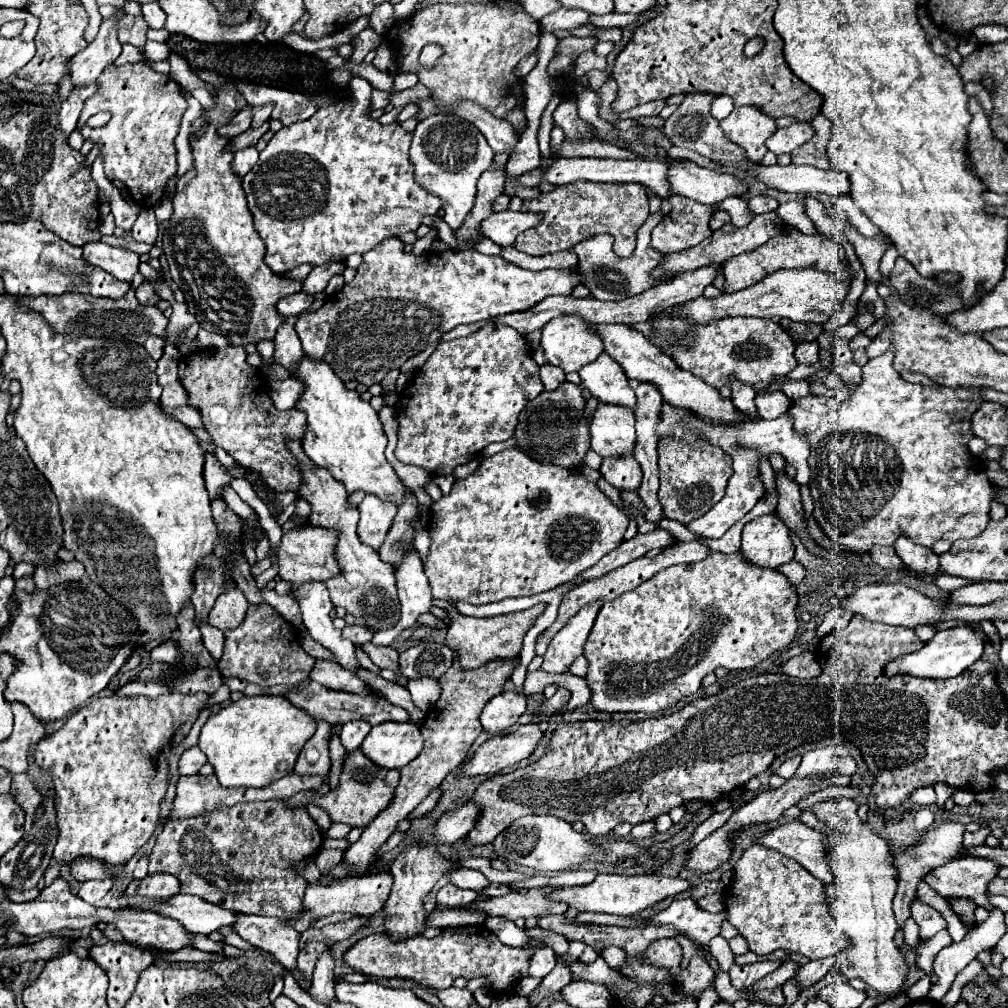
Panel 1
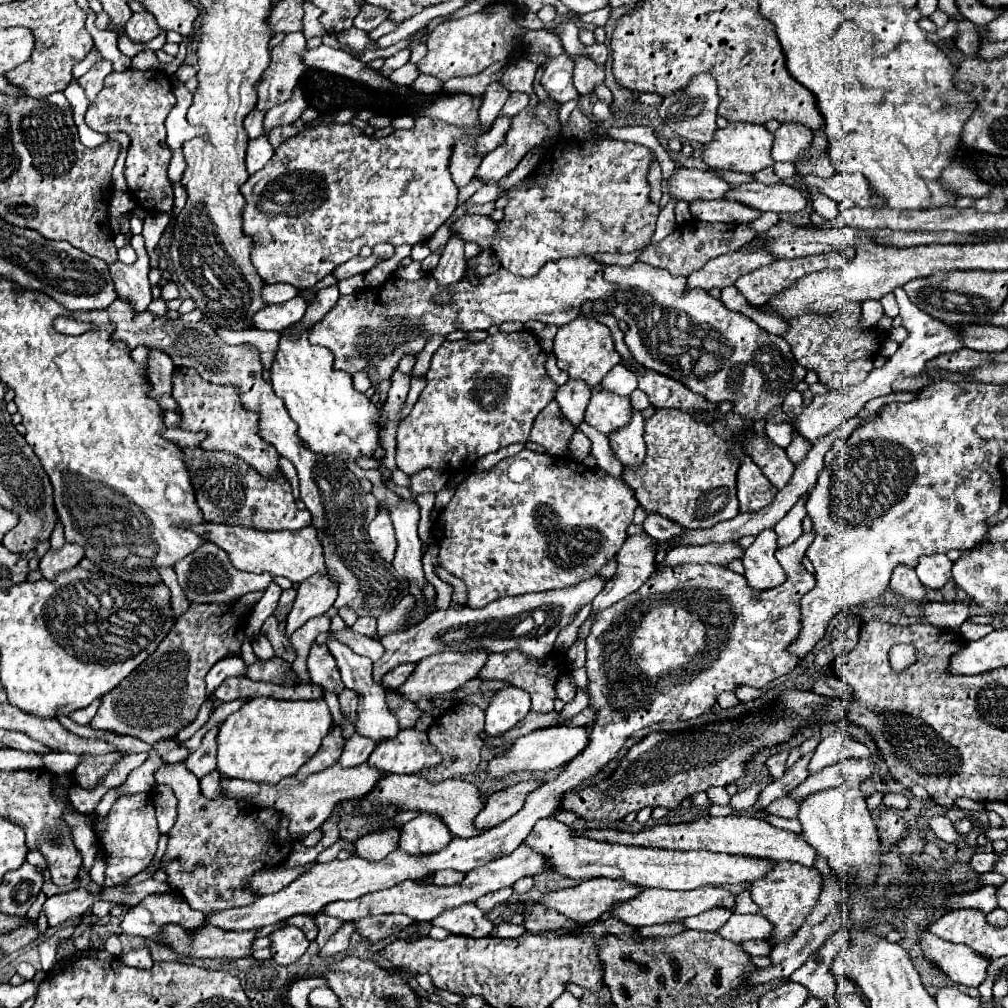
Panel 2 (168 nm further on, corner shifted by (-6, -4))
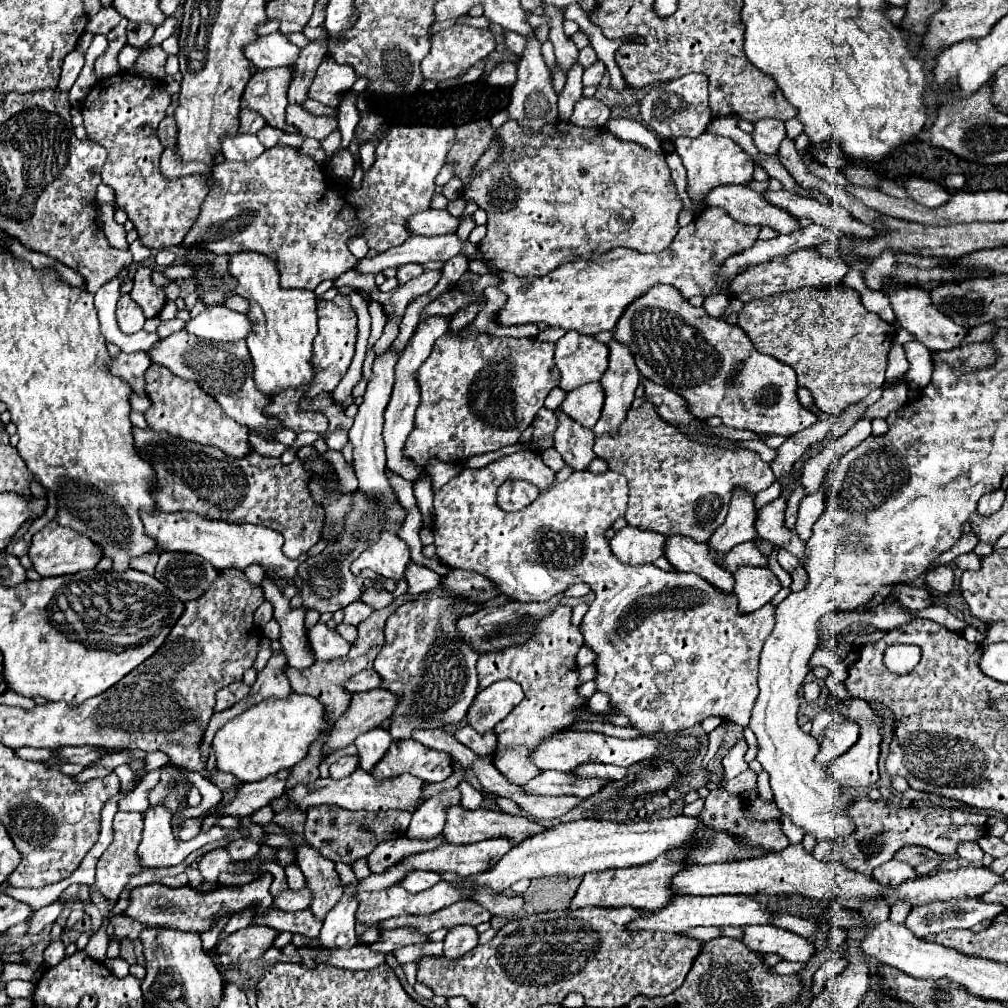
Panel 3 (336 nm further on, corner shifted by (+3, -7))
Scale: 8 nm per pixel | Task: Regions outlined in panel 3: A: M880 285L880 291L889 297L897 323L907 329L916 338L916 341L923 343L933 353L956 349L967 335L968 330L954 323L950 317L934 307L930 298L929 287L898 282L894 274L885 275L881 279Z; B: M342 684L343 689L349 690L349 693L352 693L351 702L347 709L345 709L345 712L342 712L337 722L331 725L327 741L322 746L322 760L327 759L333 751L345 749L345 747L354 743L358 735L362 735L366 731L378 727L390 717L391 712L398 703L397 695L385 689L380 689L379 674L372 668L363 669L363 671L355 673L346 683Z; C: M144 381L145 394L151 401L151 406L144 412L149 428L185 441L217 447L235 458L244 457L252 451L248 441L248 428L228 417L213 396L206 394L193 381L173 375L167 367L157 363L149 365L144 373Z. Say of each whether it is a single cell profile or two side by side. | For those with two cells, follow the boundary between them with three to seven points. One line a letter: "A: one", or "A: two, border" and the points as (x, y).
A: one
B: two, border (379, 688), (375, 687), (352, 693)
C: one

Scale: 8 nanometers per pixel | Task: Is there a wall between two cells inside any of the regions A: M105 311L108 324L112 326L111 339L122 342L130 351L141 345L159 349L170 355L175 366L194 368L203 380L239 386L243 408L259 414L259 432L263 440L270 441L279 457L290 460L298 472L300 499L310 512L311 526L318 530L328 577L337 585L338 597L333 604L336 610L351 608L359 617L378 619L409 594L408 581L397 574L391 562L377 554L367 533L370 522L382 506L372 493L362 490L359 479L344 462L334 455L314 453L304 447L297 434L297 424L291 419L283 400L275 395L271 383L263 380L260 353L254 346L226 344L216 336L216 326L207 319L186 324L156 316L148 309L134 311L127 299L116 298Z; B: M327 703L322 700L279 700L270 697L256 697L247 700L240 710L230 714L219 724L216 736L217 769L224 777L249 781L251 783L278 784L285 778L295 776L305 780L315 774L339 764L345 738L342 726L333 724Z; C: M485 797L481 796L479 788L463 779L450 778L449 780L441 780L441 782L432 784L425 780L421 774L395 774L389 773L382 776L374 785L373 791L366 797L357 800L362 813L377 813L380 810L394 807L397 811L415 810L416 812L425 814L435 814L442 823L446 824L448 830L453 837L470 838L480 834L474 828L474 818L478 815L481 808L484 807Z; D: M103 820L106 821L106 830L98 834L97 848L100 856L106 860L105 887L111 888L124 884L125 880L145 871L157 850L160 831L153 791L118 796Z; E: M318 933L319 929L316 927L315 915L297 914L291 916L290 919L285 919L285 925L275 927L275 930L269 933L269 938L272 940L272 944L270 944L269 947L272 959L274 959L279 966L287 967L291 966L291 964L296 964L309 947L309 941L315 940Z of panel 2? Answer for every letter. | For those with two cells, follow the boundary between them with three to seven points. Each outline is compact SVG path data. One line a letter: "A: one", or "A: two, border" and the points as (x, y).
A: one
B: two, border (334, 724), (322, 738), (319, 748), (299, 768), (295, 775)
C: one
D: one
E: two, border (285, 925), (298, 925), (309, 940)

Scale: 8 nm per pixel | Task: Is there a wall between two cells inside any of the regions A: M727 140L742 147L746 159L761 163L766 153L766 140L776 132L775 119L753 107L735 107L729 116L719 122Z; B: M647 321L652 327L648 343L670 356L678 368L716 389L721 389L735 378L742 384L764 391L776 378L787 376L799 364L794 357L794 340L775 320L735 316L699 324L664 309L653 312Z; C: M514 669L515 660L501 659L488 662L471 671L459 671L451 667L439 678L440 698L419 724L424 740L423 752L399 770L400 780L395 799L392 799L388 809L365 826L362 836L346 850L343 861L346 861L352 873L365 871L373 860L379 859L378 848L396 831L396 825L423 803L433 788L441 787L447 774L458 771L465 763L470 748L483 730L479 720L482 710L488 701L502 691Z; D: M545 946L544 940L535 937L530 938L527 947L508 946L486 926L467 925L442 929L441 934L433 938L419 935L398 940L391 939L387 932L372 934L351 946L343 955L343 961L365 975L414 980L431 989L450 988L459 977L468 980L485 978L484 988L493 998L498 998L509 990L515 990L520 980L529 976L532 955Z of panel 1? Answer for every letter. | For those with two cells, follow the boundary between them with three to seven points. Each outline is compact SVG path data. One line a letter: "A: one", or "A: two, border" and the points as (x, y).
A: one
B: one
C: one
D: one

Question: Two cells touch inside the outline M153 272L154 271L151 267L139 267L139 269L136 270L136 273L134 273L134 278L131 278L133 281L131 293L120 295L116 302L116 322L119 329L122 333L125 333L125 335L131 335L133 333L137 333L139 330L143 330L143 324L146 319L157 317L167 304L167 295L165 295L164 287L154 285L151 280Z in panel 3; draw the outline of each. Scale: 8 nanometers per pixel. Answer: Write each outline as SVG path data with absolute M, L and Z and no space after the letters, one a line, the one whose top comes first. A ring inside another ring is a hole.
M141 266L134 273L133 288L128 293L131 299L141 307L146 319L157 317L167 304L167 295L164 287L154 285L151 280L153 269L147 266Z
M129 294L119 296L115 312L118 327L125 335L131 335L139 330L143 330L143 324L146 321L143 310L131 299Z

